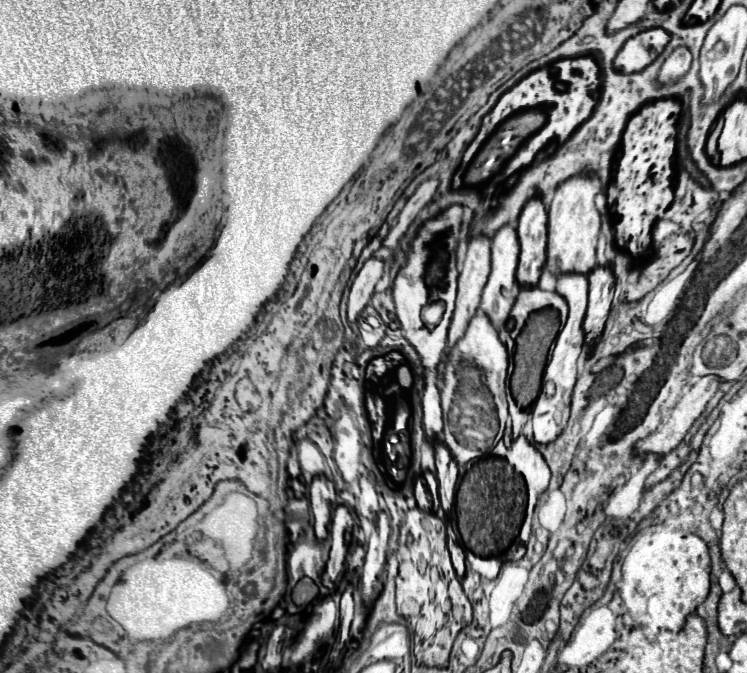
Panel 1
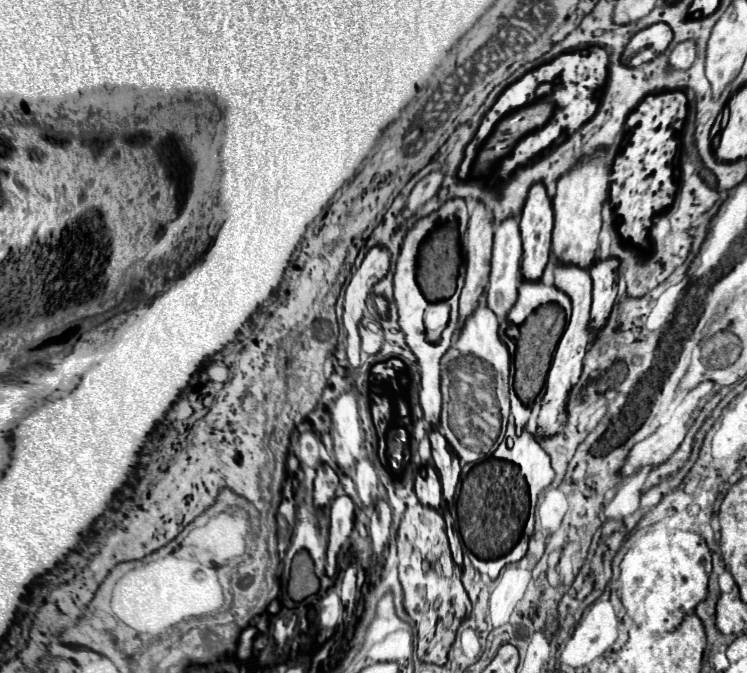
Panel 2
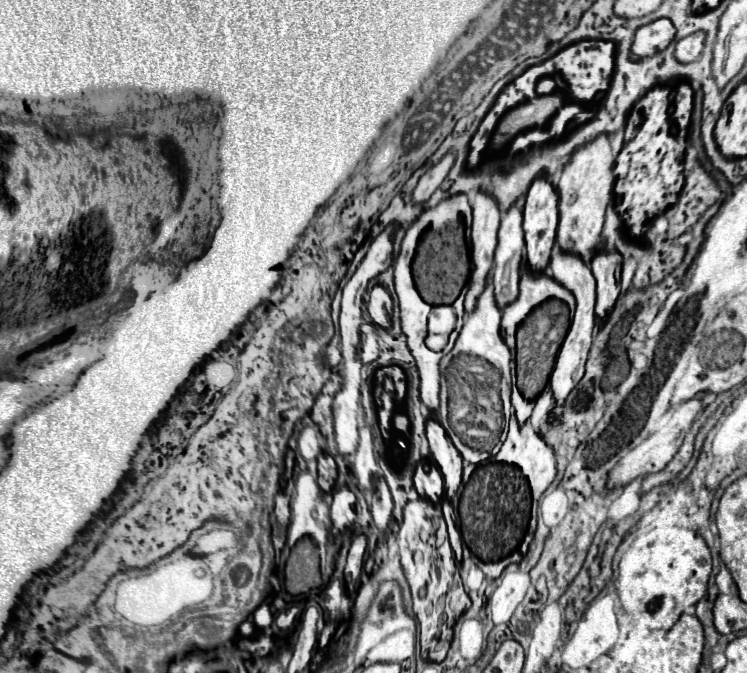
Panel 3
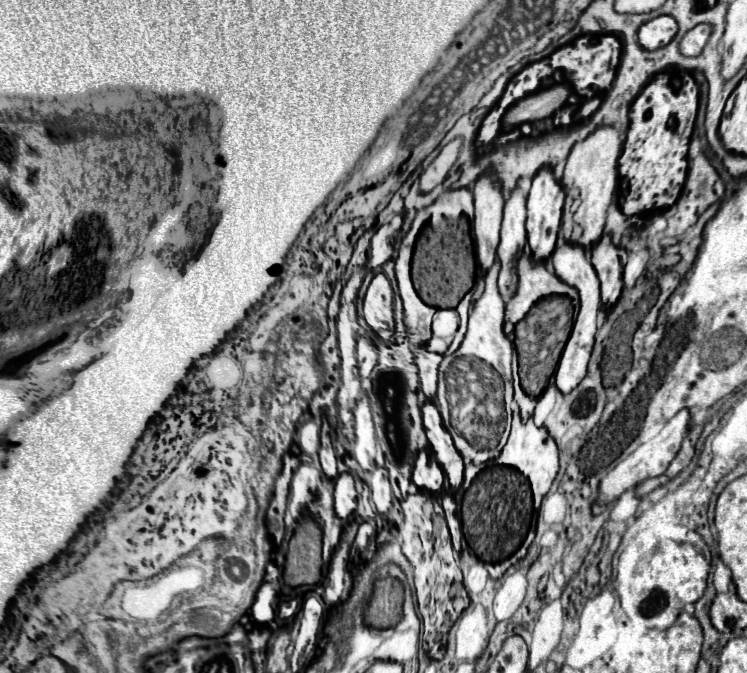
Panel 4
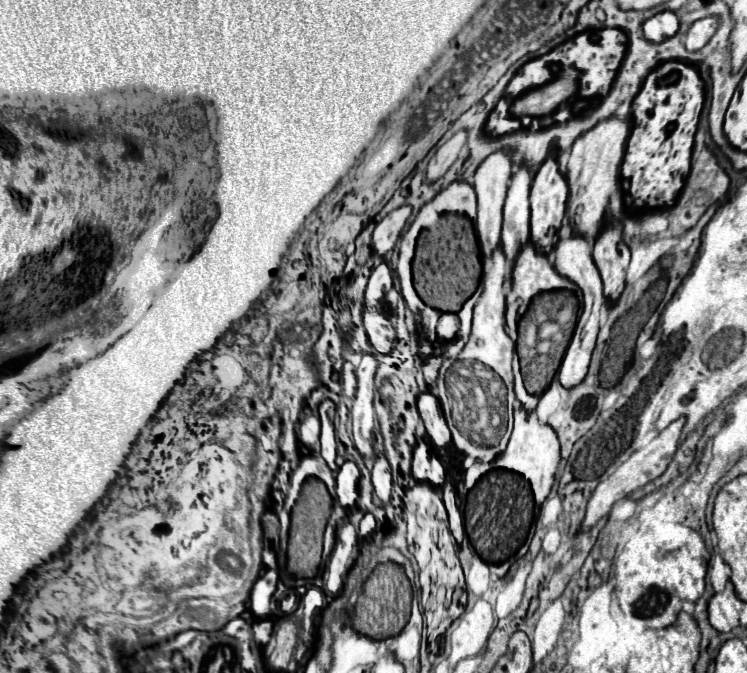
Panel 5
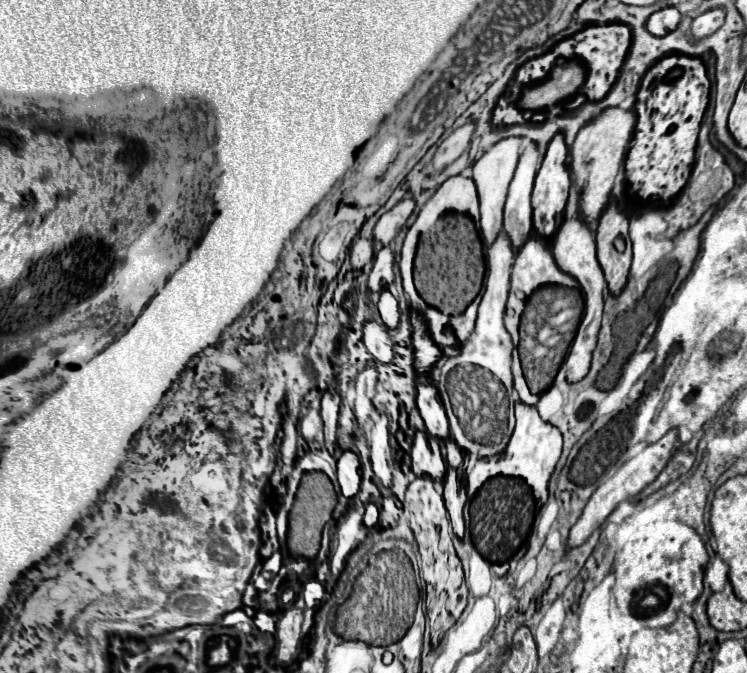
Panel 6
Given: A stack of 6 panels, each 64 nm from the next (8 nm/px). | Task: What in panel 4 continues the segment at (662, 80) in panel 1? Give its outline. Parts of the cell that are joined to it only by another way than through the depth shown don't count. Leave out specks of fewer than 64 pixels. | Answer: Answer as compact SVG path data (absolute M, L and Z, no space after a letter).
M698 24L680 40L680 54L682 56L698 56L698 50L704 48L704 44L708 42L708 36L710 36L710 26Z

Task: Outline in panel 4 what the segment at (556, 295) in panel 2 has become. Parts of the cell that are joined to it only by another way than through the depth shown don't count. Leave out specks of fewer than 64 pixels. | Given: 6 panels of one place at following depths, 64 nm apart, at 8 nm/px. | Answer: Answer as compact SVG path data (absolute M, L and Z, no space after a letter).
M522 256L518 262L518 292L516 294L560 294L572 300L574 318L579 312L579 294L560 278L550 274L542 262L534 262L530 256Z

